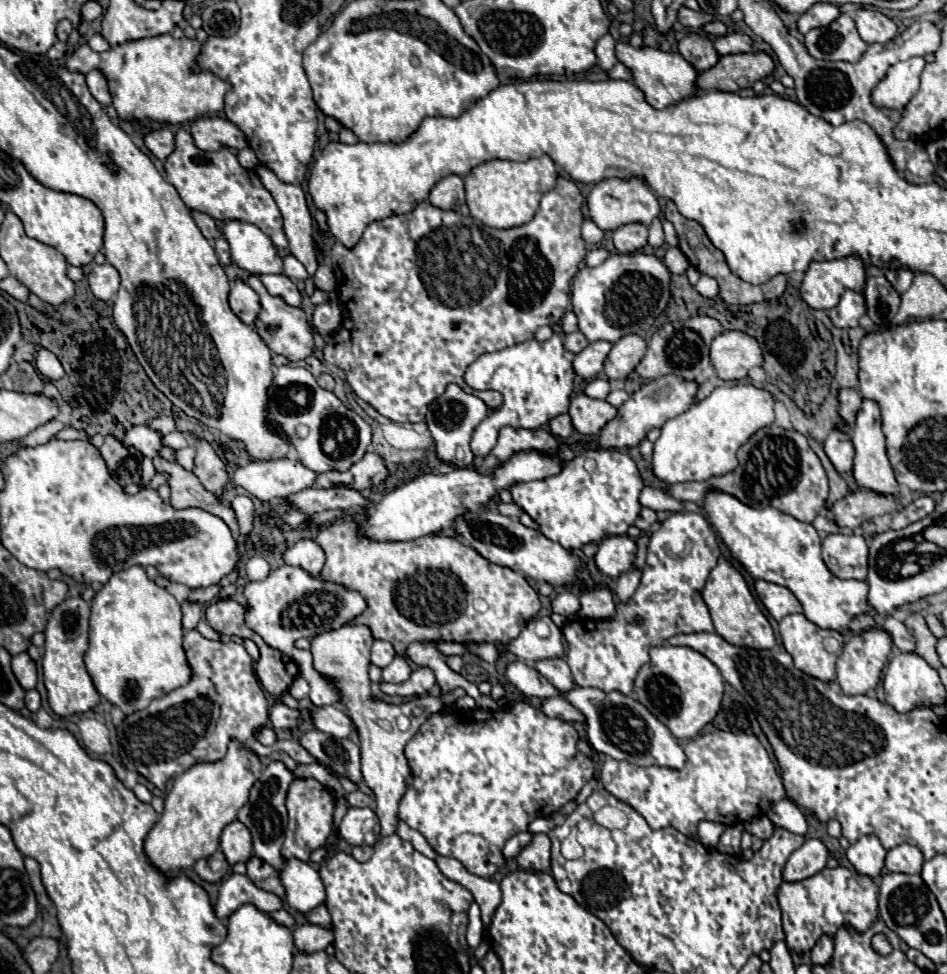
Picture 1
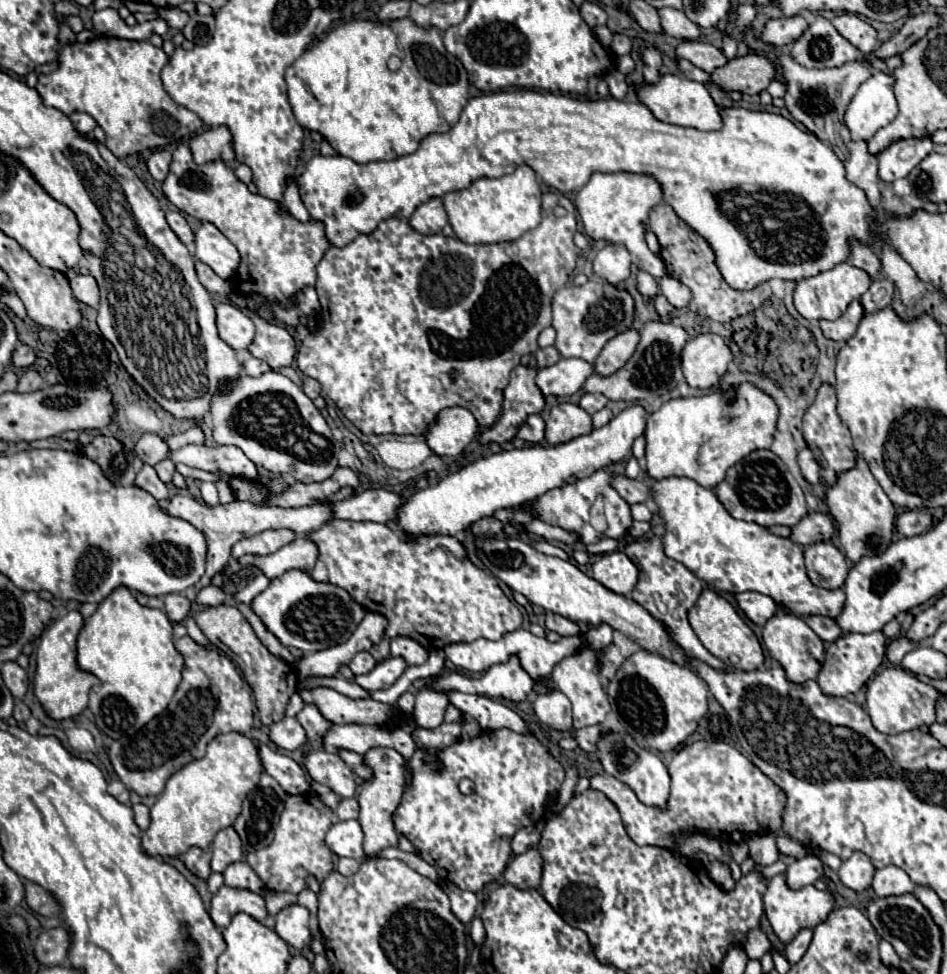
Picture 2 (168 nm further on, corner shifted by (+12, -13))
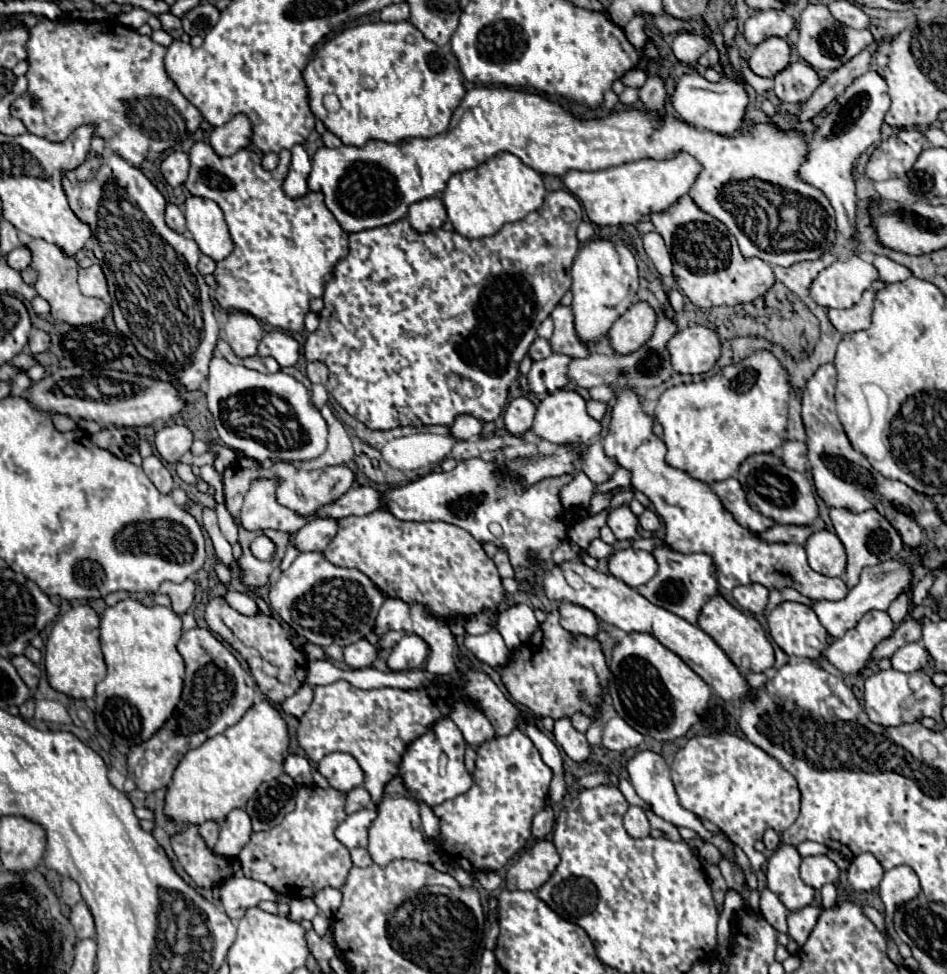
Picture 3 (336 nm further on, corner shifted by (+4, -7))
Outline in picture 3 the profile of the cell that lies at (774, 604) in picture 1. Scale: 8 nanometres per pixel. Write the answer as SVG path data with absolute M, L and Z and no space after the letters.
M749 583L749 585L735 587L733 597L743 609L757 615L757 613L763 613L769 603L769 589L759 583Z

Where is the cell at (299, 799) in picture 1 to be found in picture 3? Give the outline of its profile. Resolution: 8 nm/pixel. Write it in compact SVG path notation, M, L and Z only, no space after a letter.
M317 785L311 787L299 787L297 791L297 805L295 809L281 821L281 825L273 827L273 831L263 831L263 833L253 833L251 841L243 847L239 861L243 867L243 875L263 881L269 885L273 891L285 897L313 897L319 889L323 887L337 887L341 889L345 883L345 877L349 869L353 867L349 849L339 843L333 835L337 825L347 817L345 815L345 793L337 789L321 789Z

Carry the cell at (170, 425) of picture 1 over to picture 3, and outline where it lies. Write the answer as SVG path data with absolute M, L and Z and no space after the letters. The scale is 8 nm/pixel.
M209 443L209 447L211 447L211 451L217 455L217 459L215 459L215 463L213 463L213 467L219 471L219 473L223 473L237 457L235 457L235 451L233 449L229 449L229 447L225 447L225 445L217 445L217 443Z

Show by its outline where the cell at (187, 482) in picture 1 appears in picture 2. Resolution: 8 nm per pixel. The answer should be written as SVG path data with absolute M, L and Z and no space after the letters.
M185 495L171 497L167 513L173 515L173 517L189 521L207 539L207 567L205 567L201 581L197 585L193 585L195 593L199 593L203 587L211 585L213 577L223 571L227 559L231 557L233 543L247 539L247 537L255 537L255 535L269 531L269 529L289 529L295 535L307 535L313 529L321 529L321 525L333 521L333 509L329 509L329 503L315 503L315 505L299 507L299 509L281 509L281 507L273 507L273 505L271 507L255 505L255 503L249 503L249 501L233 501L233 503L227 503L227 505L219 503L215 507L209 507L205 503L199 503L193 497L185 497Z

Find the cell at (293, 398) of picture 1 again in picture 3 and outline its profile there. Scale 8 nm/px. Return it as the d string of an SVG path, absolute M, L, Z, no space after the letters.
M217 353L209 365L207 403L221 441L259 463L265 459L287 463L309 461L327 451L325 419L311 403L307 387L283 371L265 375L241 365L231 365Z

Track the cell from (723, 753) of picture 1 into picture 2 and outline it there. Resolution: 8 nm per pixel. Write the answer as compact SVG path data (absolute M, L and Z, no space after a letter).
M695 741L675 753L671 763L667 765L671 775L671 797L667 809L659 811L653 807L645 807L635 793L617 781L611 775L595 775L591 777L591 787L603 791L619 809L623 827L631 841L637 845L657 845L657 847L673 847L675 841L671 841L671 833L681 829L693 829L705 835L711 835L719 841L727 843L739 843L747 839L751 833L779 833L781 831L781 817L785 809L785 793L779 785L775 785L757 765L753 765L747 757L743 757L735 747L723 743L723 741Z

